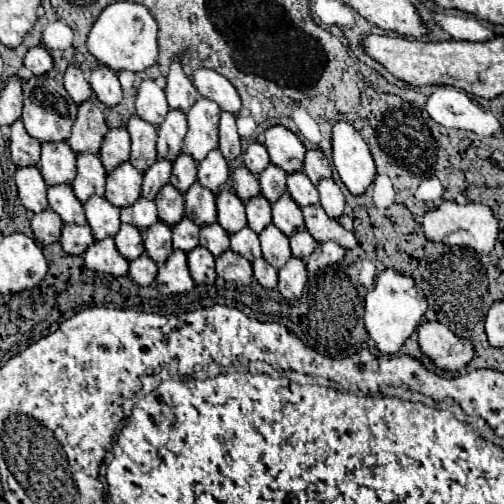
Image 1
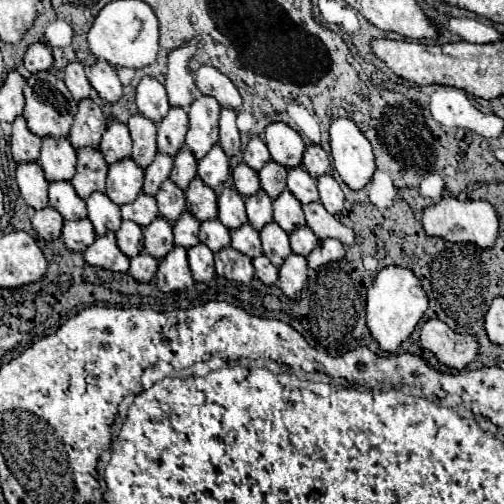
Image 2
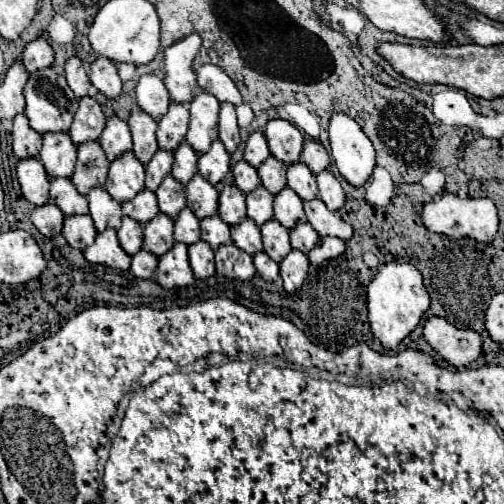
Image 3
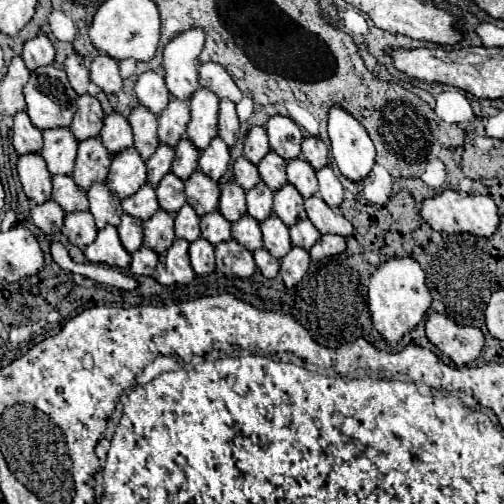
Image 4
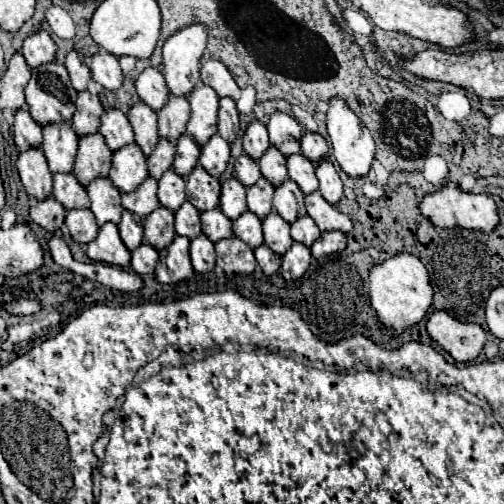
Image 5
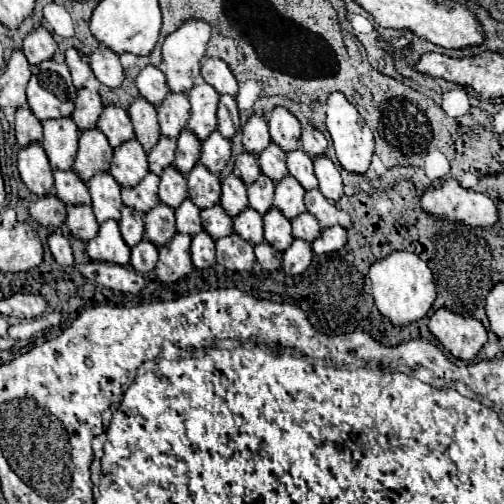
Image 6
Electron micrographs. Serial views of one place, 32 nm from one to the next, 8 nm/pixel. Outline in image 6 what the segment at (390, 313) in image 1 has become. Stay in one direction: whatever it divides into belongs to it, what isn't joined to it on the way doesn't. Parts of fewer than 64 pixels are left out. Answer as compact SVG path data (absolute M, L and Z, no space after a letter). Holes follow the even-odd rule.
M394 252L384 260L378 260L370 268L372 298L378 312L394 326L408 326L428 314L436 298L436 284L426 262L412 252Z

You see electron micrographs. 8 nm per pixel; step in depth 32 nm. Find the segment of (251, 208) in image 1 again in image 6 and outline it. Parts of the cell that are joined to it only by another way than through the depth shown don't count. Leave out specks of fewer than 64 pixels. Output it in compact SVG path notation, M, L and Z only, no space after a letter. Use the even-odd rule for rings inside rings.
M262 174L254 184L248 186L248 208L264 216L272 208L272 192L274 192L274 182Z

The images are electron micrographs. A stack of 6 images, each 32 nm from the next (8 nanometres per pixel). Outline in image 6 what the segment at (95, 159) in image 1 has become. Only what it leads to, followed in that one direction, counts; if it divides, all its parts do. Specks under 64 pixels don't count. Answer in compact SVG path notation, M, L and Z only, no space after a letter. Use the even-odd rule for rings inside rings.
M86 130L80 134L78 156L74 172L80 180L88 182L96 172L108 172L112 162L112 148L100 130Z

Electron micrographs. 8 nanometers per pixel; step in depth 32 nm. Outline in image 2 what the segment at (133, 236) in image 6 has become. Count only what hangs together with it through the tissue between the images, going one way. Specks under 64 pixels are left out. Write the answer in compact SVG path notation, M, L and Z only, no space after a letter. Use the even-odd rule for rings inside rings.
M128 220L122 222L120 230L116 232L116 244L128 258L138 256L144 250L144 246L142 246L142 228L134 222L128 222Z

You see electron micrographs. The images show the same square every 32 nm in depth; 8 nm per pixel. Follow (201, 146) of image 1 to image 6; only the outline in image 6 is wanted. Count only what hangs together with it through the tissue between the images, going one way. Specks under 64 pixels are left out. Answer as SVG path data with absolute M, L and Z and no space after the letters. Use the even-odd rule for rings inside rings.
M198 82L188 92L188 100L192 104L192 112L190 112L190 120L188 120L186 128L202 142L216 130L218 98L220 98L218 92L206 82Z

